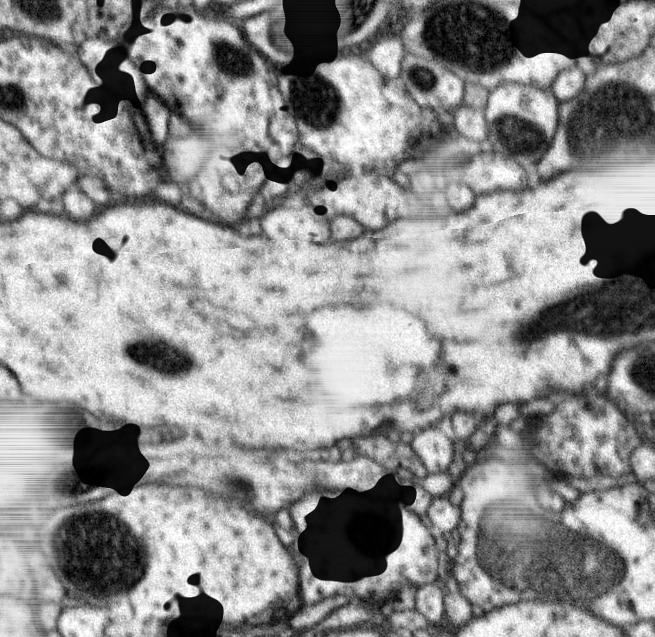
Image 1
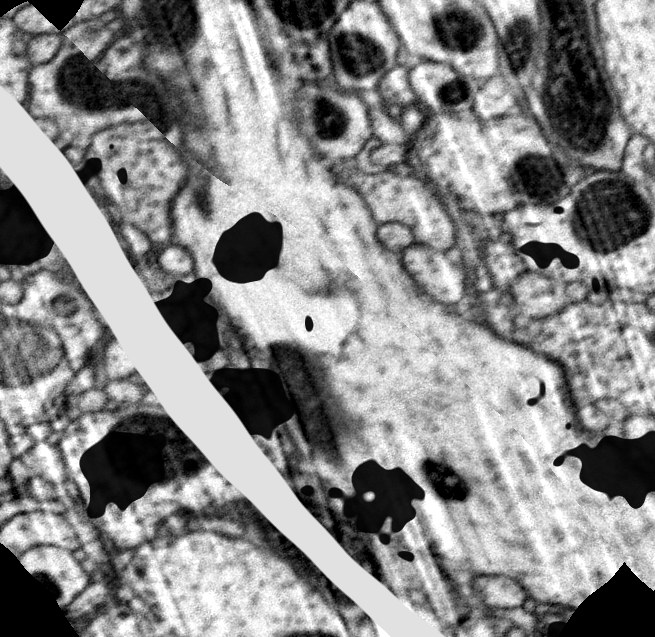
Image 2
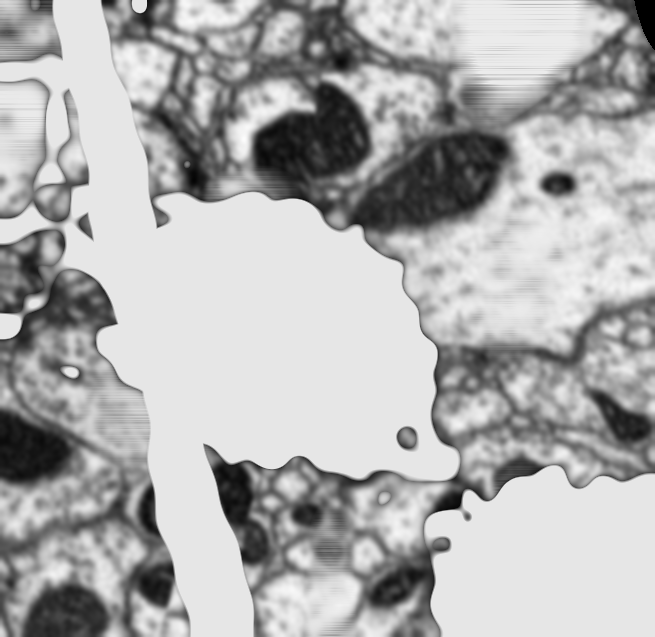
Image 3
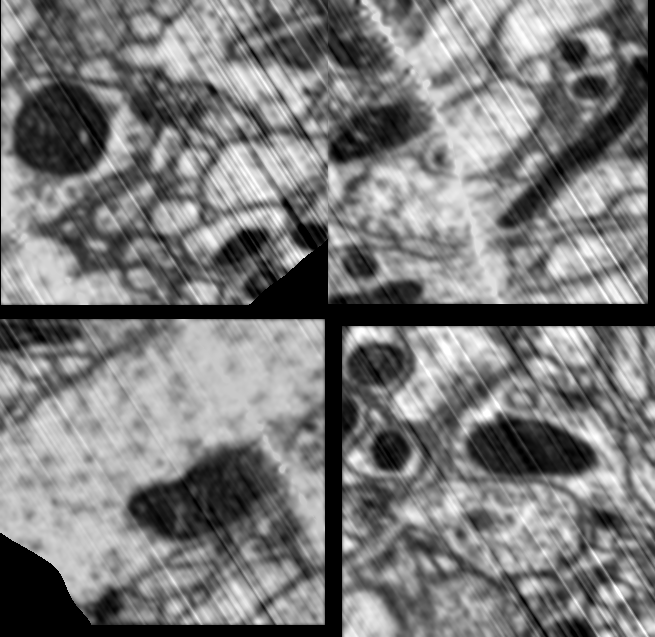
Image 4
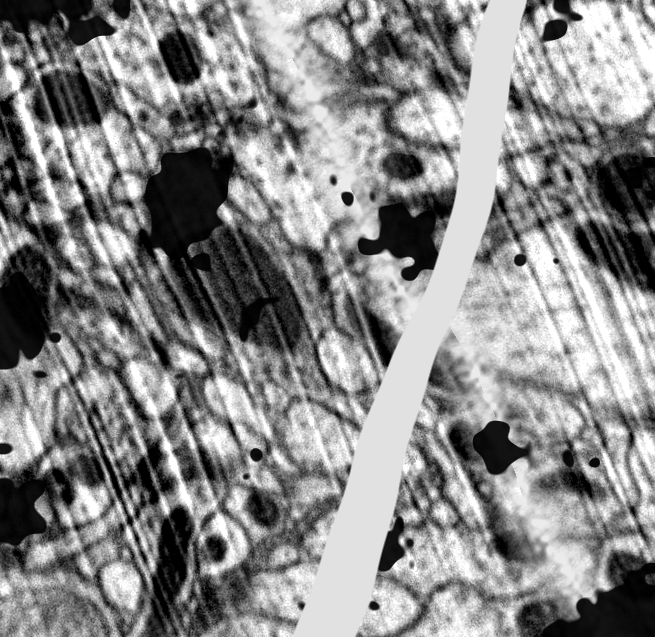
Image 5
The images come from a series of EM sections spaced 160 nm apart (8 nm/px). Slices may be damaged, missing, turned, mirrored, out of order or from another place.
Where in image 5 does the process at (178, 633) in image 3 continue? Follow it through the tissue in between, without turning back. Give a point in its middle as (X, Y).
(123, 586)

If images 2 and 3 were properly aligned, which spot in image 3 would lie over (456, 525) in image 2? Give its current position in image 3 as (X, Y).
(567, 155)

